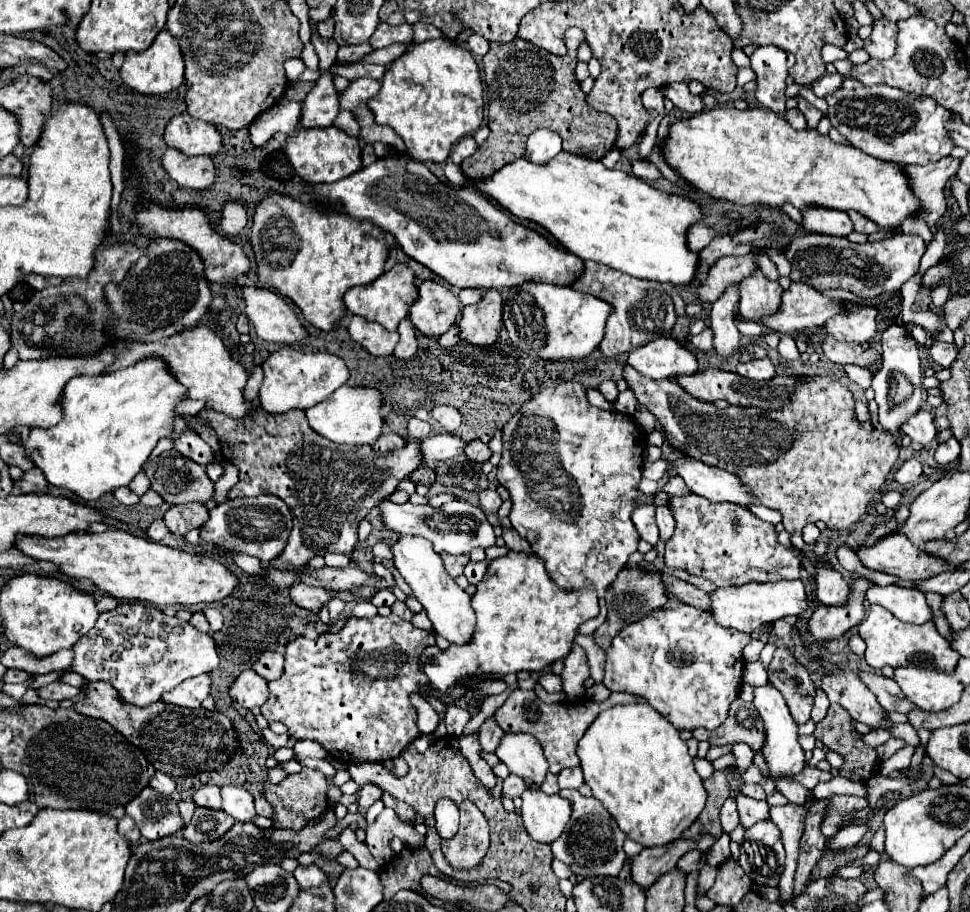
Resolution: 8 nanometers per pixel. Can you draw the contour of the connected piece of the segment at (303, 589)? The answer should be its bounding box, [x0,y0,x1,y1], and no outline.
[291,582,331,614]

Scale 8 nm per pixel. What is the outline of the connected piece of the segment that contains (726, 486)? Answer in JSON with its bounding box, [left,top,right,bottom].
[673,458,755,508]

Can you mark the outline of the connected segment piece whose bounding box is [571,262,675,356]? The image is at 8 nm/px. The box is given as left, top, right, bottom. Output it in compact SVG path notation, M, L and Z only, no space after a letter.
M585 262L583 274L571 284L571 288L593 294L613 306L613 312L609 314L607 324L605 324L605 336L599 344L599 350L605 356L617 356L617 354L631 352L639 346L645 346L647 342L653 342L655 338L663 338L675 326L673 300L665 284L629 278L627 274L619 274L603 264Z

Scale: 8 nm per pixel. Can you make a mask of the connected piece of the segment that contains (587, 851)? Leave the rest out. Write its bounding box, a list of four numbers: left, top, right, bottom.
[551,790,625,878]

